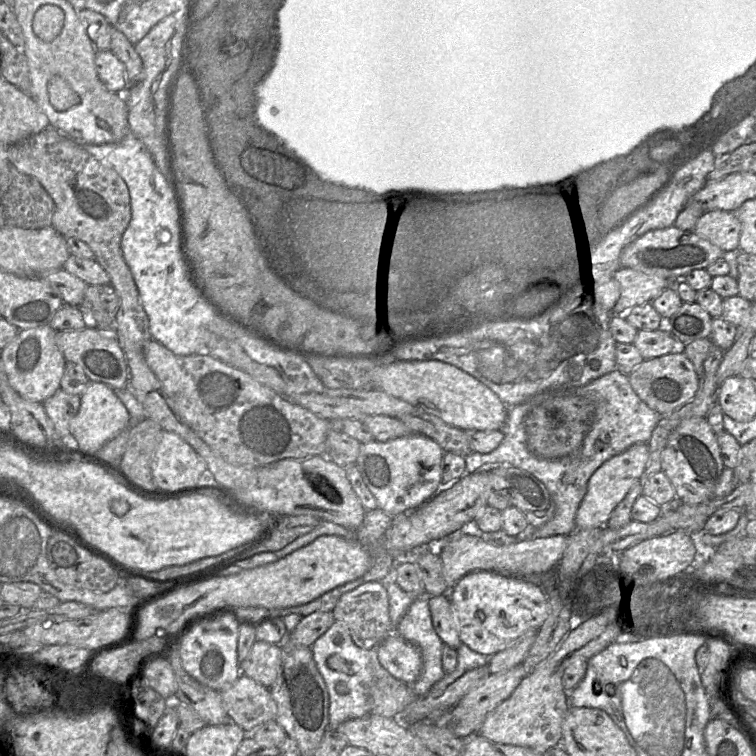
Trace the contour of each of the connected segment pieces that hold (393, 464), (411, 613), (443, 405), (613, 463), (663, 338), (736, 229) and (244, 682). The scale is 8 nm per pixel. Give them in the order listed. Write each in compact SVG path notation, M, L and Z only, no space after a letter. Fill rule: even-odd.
M417 433L387 442L363 443L354 465L377 501L378 508L392 517L409 513L435 498L441 489L443 449L432 439Z
M428 597L414 599L394 633L417 646L421 652L421 674L413 684L408 685L412 685L416 696L425 696L445 675L442 666L444 643L433 628Z
M395 361L371 373L372 389L381 390L456 428L501 431L508 407L484 384L461 369L441 361Z
M637 443L604 462L588 481L586 494L575 517L577 529L604 527L616 506L624 499L632 486L641 479L648 459L648 444Z
M663 326L654 331L639 330L633 344L644 360L672 353L679 347L675 337Z
M725 210L704 212L697 221L694 232L724 252L739 250L741 224L733 212Z
M240 674L229 688L219 692L229 721L239 725L246 733L252 733L264 722L275 719L276 706L270 690L245 674Z

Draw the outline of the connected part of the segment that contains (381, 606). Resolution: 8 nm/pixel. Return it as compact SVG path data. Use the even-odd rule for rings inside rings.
M380 581L366 582L341 596L334 607L335 620L346 623L354 643L363 649L378 647L379 644L394 632L389 616L389 599L386 588Z

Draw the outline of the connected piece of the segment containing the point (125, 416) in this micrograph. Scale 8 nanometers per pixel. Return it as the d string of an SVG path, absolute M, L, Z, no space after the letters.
M89 382L80 396L80 408L70 422L70 434L76 441L76 447L82 451L97 453L103 445L129 426L129 413L117 397L113 388L100 382Z

